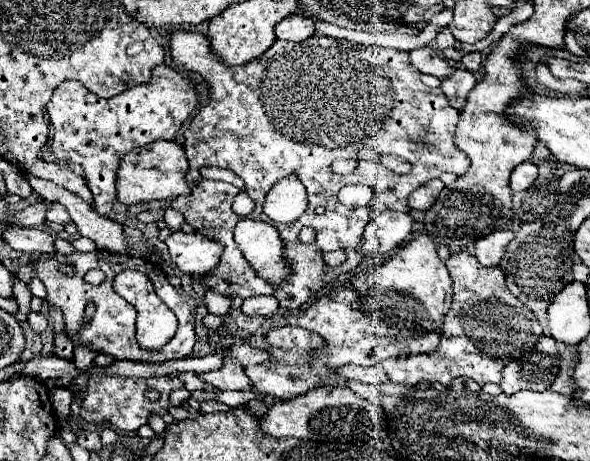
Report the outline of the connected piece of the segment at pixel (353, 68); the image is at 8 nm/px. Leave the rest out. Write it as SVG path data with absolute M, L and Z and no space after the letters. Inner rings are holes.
M174 31L168 35L170 43L170 55L176 67L188 71L190 75L198 75L210 95L210 103L202 107L196 117L190 121L190 127L184 131L186 149L188 149L188 181L192 195L190 197L177 197L171 202L171 207L184 215L184 221L194 227L194 231L204 233L208 237L218 239L226 247L226 267L216 267L212 273L204 275L202 279L192 279L192 287L198 297L204 297L204 289L216 289L216 293L224 293L224 297L242 297L248 299L252 295L276 295L280 306L299 309L304 303L308 303L316 293L320 293L326 285L330 285L336 277L336 267L330 267L322 261L322 253L334 251L334 249L346 249L348 259L338 265L338 277L342 273L348 273L358 267L358 263L364 259L362 253L356 253L356 245L360 245L360 237L364 231L364 225L368 223L368 217L372 211L404 211L408 195L418 189L418 185L440 177L442 173L463 175L470 166L470 160L466 154L458 149L453 137L458 123L458 109L454 109L444 95L440 87L430 89L420 81L420 71L412 67L408 53L398 49L386 49L386 47L366 47L358 45L346 39L334 39L324 35L312 35L308 41L292 43L292 41L276 41L266 53L262 53L258 59L248 61L246 65L238 67L226 67L222 65L208 47L208 39L198 31ZM402 161L410 163L410 173L416 173L416 185L408 185L408 173L402 173L398 163ZM339 162L349 162L347 166L340 166ZM200 167L222 167L230 169L236 175L242 177L246 183L246 193L254 199L256 209L252 211L252 219L262 219L272 223L264 213L264 197L270 191L270 187L288 175L296 175L302 185L308 189L308 209L302 213L302 217L290 225L274 223L274 227L280 231L282 239L286 241L286 251L290 257L298 257L298 273L292 275L292 283L284 285L280 291L276 291L270 283L264 283L248 265L244 255L240 253L238 245L234 243L234 225L240 221L238 215L232 211L232 201L238 195L238 189L224 181L206 179L200 175ZM348 183L362 183L368 185L374 193L370 205L348 209L338 201L338 191ZM316 207L326 207L324 215L316 215ZM302 227L314 227L316 229L316 241L312 245L306 245L300 241L298 233Z

